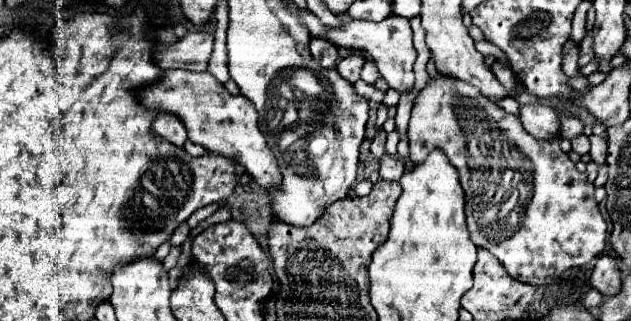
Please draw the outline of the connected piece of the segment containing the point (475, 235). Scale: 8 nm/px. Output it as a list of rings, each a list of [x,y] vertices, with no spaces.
[[[447,76],[429,80],[413,104],[407,134],[413,164],[421,164],[429,152],[439,148],[457,168],[465,192],[465,218],[471,242],[489,250],[511,278],[531,286],[547,286],[567,268],[583,266],[603,252],[607,224],[593,196],[595,186],[561,152],[557,140],[535,140],[517,116],[491,104],[475,86]]]

